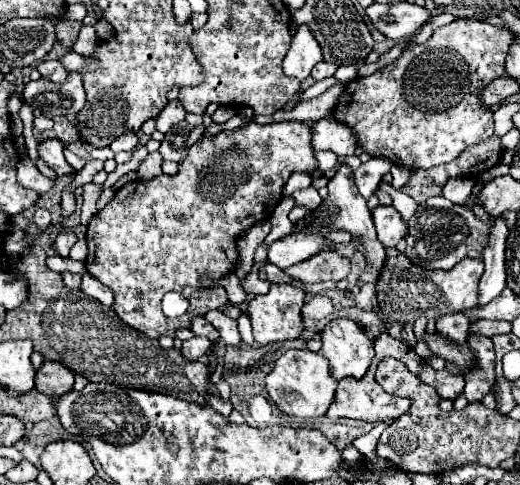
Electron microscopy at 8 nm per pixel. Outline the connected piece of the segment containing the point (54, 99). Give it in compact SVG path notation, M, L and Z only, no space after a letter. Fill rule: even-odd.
M72 73L64 85L56 85L44 77L30 81L24 87L22 99L32 109L40 109L46 117L76 115L86 105L80 73Z

